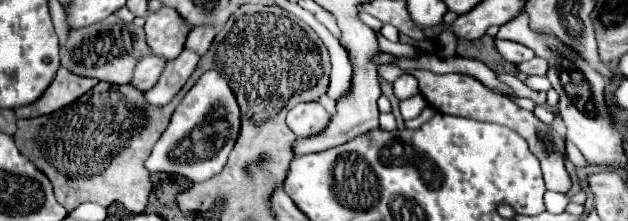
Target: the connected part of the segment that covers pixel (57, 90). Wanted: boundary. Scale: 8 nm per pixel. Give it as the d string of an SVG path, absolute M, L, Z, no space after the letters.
M60 68L56 78L52 80L52 84L40 96L40 100L36 100L30 106L18 108L16 116L18 118L36 118L36 116L50 114L50 112L54 112L58 108L64 108L66 104L74 102L82 94L86 94L90 88L94 88L94 84L98 84L98 80L78 76L78 74L74 74L66 68Z

